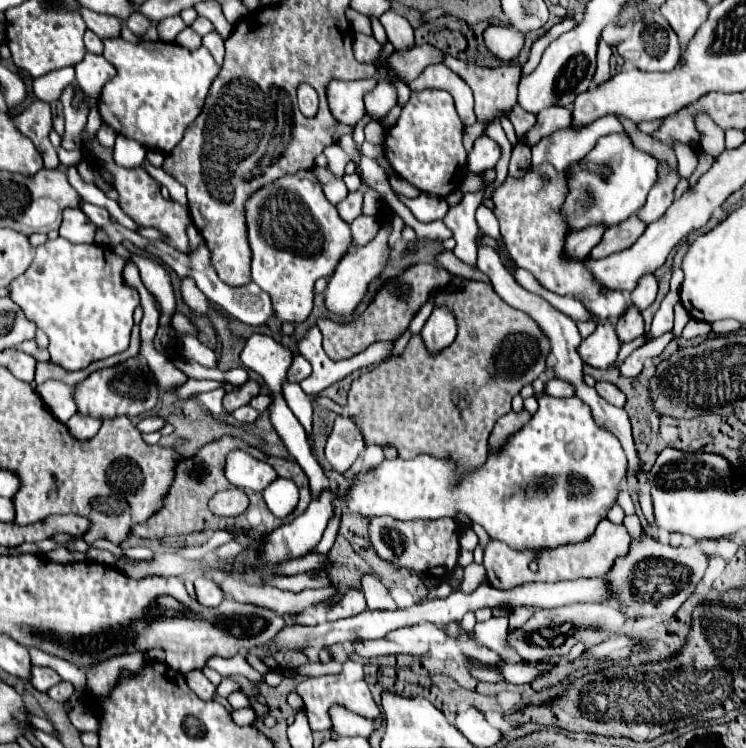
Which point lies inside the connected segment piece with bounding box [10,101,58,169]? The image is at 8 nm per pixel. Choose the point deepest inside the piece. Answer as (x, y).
(35, 122)

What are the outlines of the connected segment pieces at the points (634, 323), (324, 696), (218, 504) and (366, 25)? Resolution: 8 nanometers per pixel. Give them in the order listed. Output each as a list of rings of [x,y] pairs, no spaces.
[[[630,307],[628,313],[624,313],[624,317],[620,317],[620,321],[616,323],[616,335],[622,343],[630,343],[644,335],[644,321],[636,307]]]
[[[338,673],[338,675],[322,675],[322,677],[308,677],[308,679],[304,679],[304,681],[298,685],[296,693],[298,693],[298,695],[302,697],[302,701],[304,701],[304,707],[306,707],[306,711],[308,711],[308,721],[310,721],[312,731],[326,731],[326,729],[332,729],[330,717],[328,717],[328,709],[330,709],[332,705],[336,705],[336,703],[348,707],[350,711],[354,711],[354,713],[358,713],[358,715],[362,715],[362,717],[374,719],[374,717],[380,715],[380,709],[378,709],[378,705],[376,705],[374,699],[372,699],[372,693],[370,693],[370,689],[368,689],[368,683],[366,683],[364,679],[348,681],[342,673]]]
[[[230,489],[230,491],[218,492],[208,503],[209,509],[222,517],[234,517],[244,513],[248,507],[248,497],[242,489]]]
[[[352,9],[352,27],[354,27],[354,31],[358,31],[358,33],[364,33],[364,35],[372,35],[372,27],[370,27],[370,19],[366,17],[366,15],[360,15],[358,11],[354,11]]]

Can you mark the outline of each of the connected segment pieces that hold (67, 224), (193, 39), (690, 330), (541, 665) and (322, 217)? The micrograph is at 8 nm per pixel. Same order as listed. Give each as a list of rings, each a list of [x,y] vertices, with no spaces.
[[[66,209],[60,225],[60,235],[72,243],[94,243],[98,227],[82,213],[82,209]]]
[[[186,27],[176,37],[175,42],[191,51],[201,46],[202,37],[194,32],[190,27]]]
[[[690,319],[688,325],[684,327],[682,335],[680,337],[686,337],[686,339],[692,339],[692,337],[698,337],[698,335],[708,335],[710,333],[710,325],[706,321],[696,321],[696,319]]]
[[[538,661],[538,663],[518,663],[518,665],[504,665],[502,675],[508,683],[532,683],[534,679],[550,673],[556,667],[552,661]]]
[[[300,171],[282,177],[266,189],[256,191],[246,205],[248,239],[252,247],[252,281],[270,293],[274,319],[266,326],[279,334],[284,321],[300,323],[312,311],[312,287],[318,279],[330,277],[340,259],[354,247],[350,225],[338,215],[314,171]]]

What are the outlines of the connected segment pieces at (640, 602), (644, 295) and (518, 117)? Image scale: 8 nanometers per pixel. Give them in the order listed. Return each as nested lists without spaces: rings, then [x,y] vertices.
[[[650,537],[632,541],[628,557],[616,561],[614,569],[606,575],[612,589],[620,597],[624,607],[630,607],[636,617],[654,617],[654,615],[674,615],[678,607],[688,599],[698,581],[702,581],[708,567],[708,555],[698,545],[694,547],[672,547],[662,545]]]
[[[644,277],[644,281],[638,285],[638,289],[632,291],[630,301],[632,301],[632,305],[636,305],[640,311],[644,311],[646,307],[650,307],[650,305],[654,303],[656,291],[658,291],[656,277]]]
[[[516,107],[514,111],[512,111],[512,125],[514,125],[514,129],[516,129],[516,135],[520,137],[520,135],[524,135],[524,131],[526,129],[530,129],[534,123],[536,123],[536,117],[532,117],[530,113],[524,113],[520,107]]]

